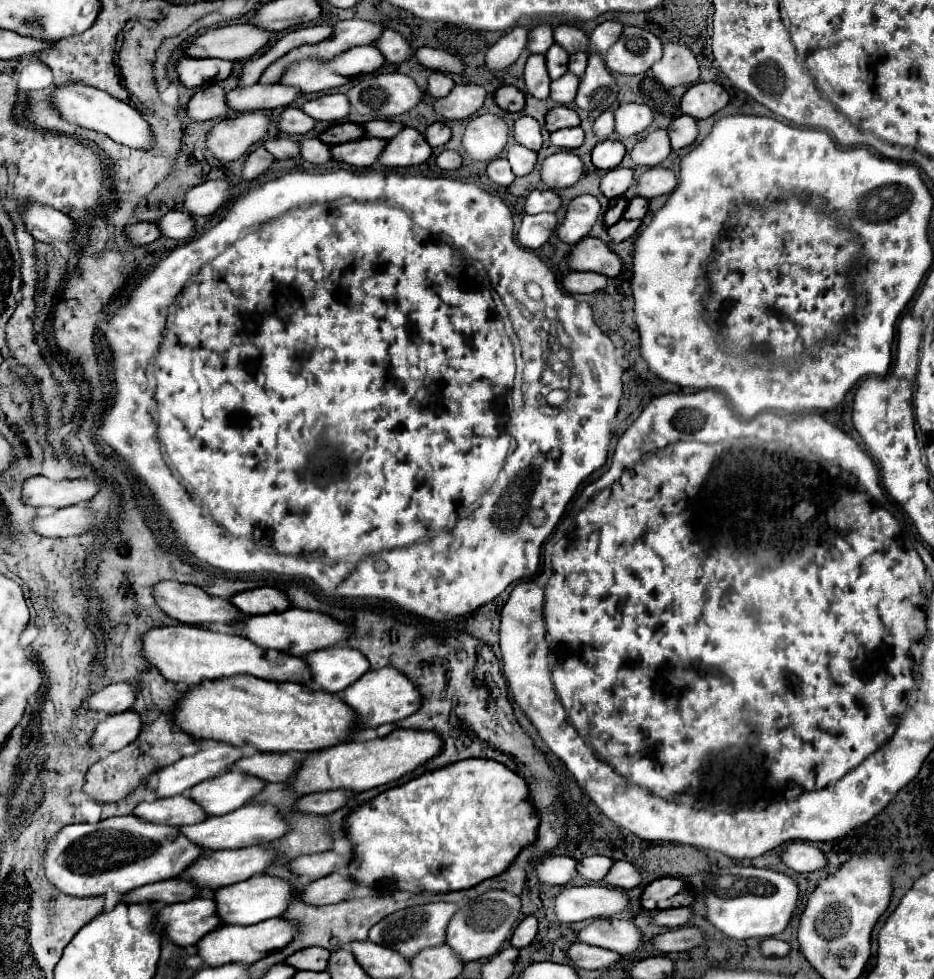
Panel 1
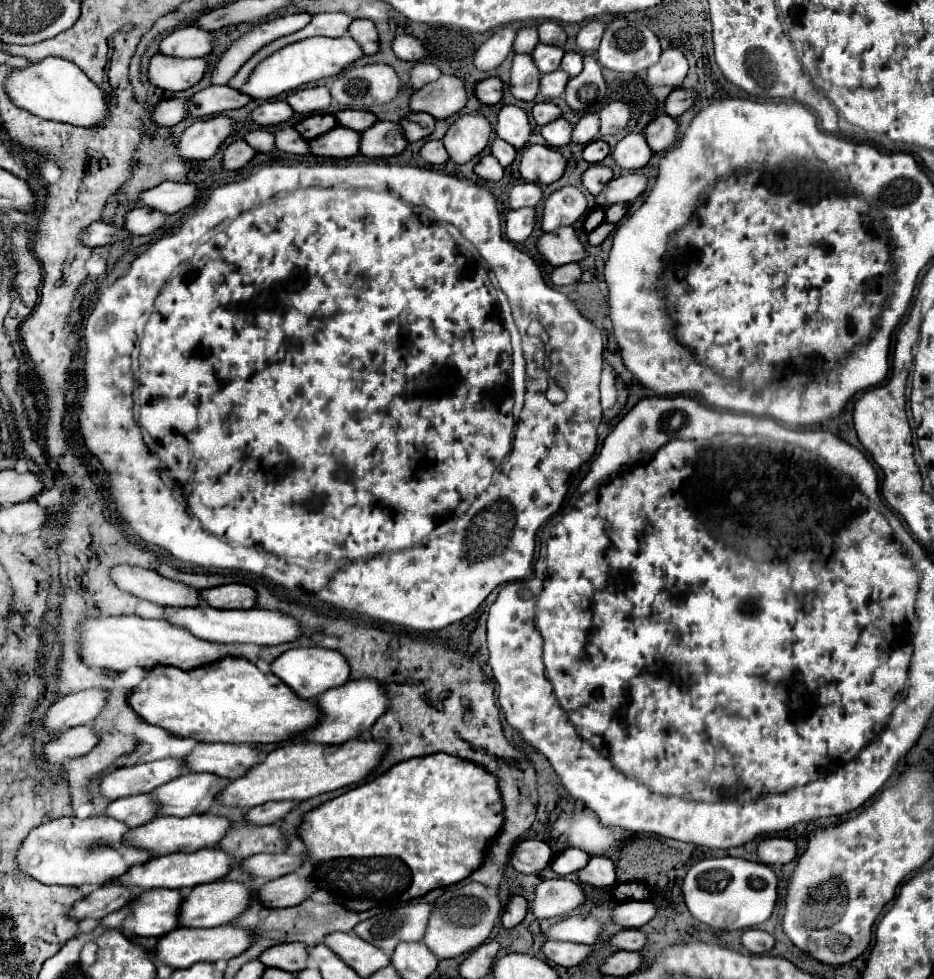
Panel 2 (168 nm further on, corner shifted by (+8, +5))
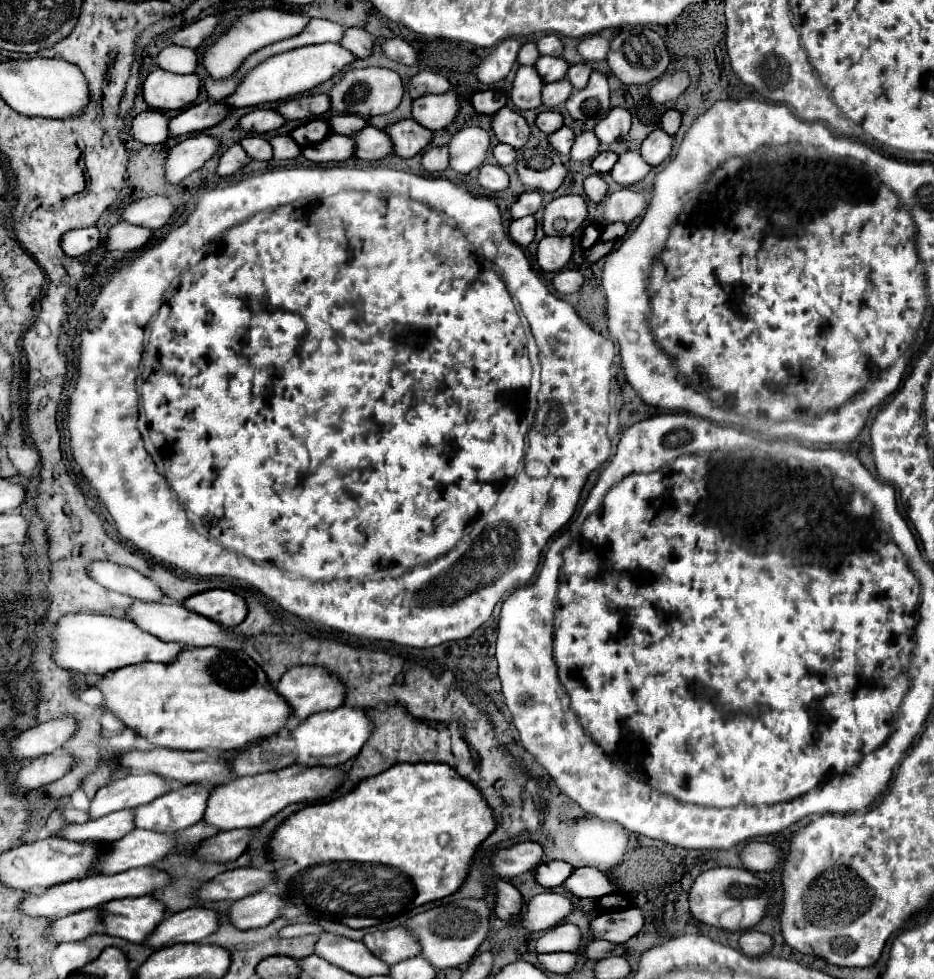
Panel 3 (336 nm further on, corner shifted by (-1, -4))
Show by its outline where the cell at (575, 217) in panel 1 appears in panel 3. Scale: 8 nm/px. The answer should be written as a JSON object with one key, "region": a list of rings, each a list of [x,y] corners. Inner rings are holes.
{"region":[[[562,195],[544,207],[546,235],[572,235],[588,215],[586,201],[580,195]]]}

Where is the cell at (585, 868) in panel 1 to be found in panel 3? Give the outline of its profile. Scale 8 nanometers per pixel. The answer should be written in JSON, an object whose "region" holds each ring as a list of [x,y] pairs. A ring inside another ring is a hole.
{"region":[[[548,861],[548,863],[542,863],[540,867],[534,869],[534,879],[542,887],[558,887],[564,883],[564,879],[568,879],[570,873],[572,873],[572,867],[568,863]]]}

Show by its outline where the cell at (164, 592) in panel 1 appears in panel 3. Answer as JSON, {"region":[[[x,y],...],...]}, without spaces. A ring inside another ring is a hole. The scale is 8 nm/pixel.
{"region":[[[94,561],[86,567],[86,571],[102,587],[128,595],[132,599],[162,601],[164,597],[162,591],[156,587],[156,583],[152,583],[152,579],[140,575],[130,567],[122,567],[112,561]]]}

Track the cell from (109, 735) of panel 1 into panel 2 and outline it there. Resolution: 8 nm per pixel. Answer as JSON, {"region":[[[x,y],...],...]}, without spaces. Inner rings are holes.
{"region":[[[85,724],[85,726],[75,726],[75,728],[67,728],[61,732],[59,738],[51,740],[45,746],[45,758],[49,762],[61,762],[63,758],[75,758],[75,756],[83,756],[87,752],[93,750],[95,744],[99,744],[99,732]]]}

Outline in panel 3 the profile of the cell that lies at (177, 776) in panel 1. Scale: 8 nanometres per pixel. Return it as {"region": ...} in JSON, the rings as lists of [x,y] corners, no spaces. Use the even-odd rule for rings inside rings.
{"region":[[[154,773],[126,775],[124,779],[110,781],[108,785],[98,789],[94,799],[90,801],[88,815],[90,819],[96,819],[120,809],[136,809],[168,793],[170,789],[170,783]]]}

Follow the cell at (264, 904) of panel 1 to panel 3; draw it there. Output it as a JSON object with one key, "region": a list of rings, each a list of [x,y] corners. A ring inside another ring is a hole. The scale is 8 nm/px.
{"region":[[[190,907],[164,917],[142,943],[150,949],[162,949],[176,943],[200,943],[216,931],[218,915],[206,907]]]}

